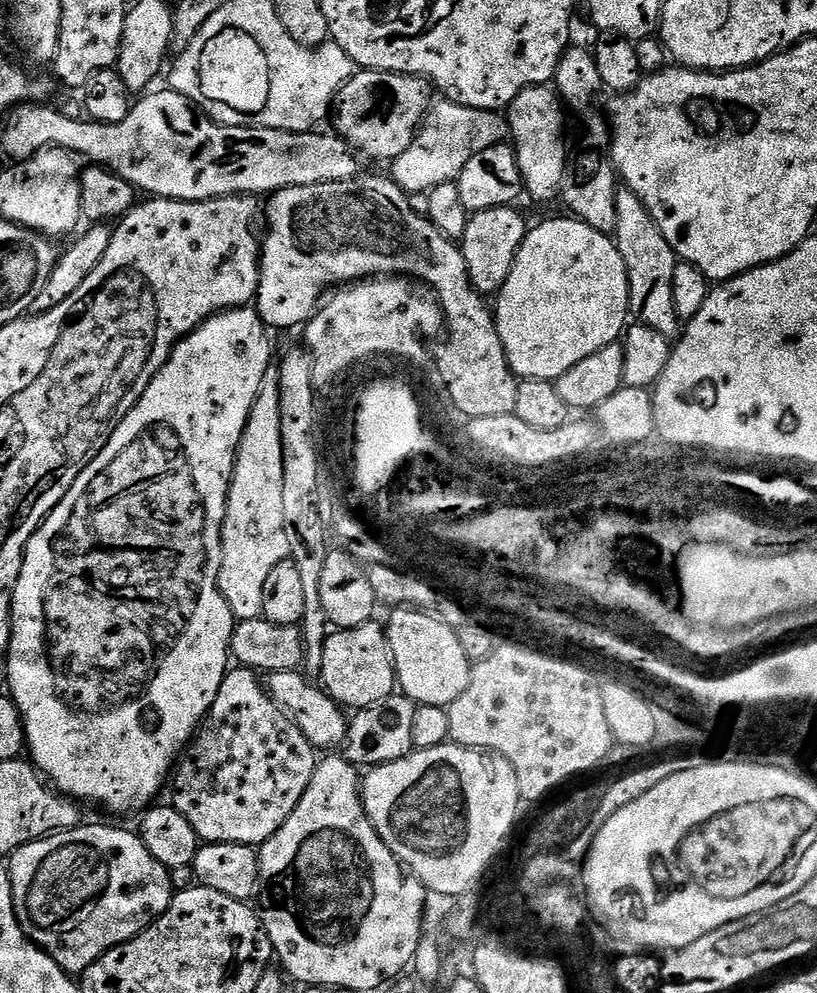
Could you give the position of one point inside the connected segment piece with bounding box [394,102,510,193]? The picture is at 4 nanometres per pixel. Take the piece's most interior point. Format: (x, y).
(441, 149)

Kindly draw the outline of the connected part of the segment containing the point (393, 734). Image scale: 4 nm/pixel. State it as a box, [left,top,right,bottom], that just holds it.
[342,694,418,766]

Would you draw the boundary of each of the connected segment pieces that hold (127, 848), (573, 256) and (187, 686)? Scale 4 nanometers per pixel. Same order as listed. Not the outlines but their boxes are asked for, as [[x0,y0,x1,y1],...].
[[8,822,172,974],[494,218,630,382],[6,306,273,812]]

